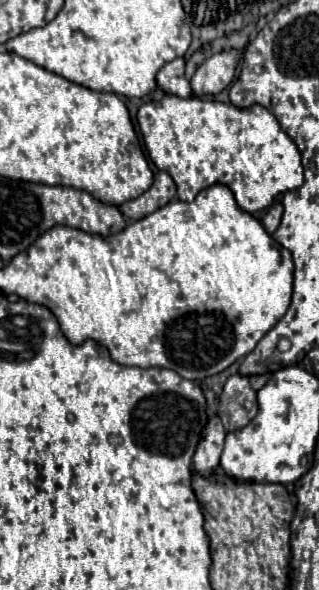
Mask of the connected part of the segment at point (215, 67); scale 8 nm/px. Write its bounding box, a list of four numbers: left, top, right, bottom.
[190,50,240,96]

